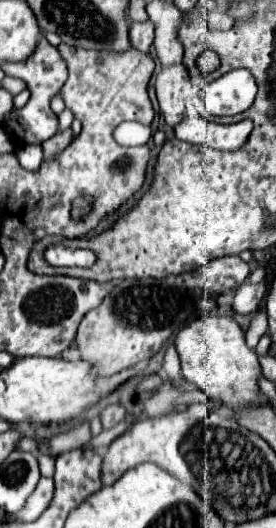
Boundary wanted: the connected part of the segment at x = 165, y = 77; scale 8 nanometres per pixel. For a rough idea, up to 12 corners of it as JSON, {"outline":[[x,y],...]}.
{"outline":[[184,64],[156,76],[168,126],[188,116],[190,76]]}

